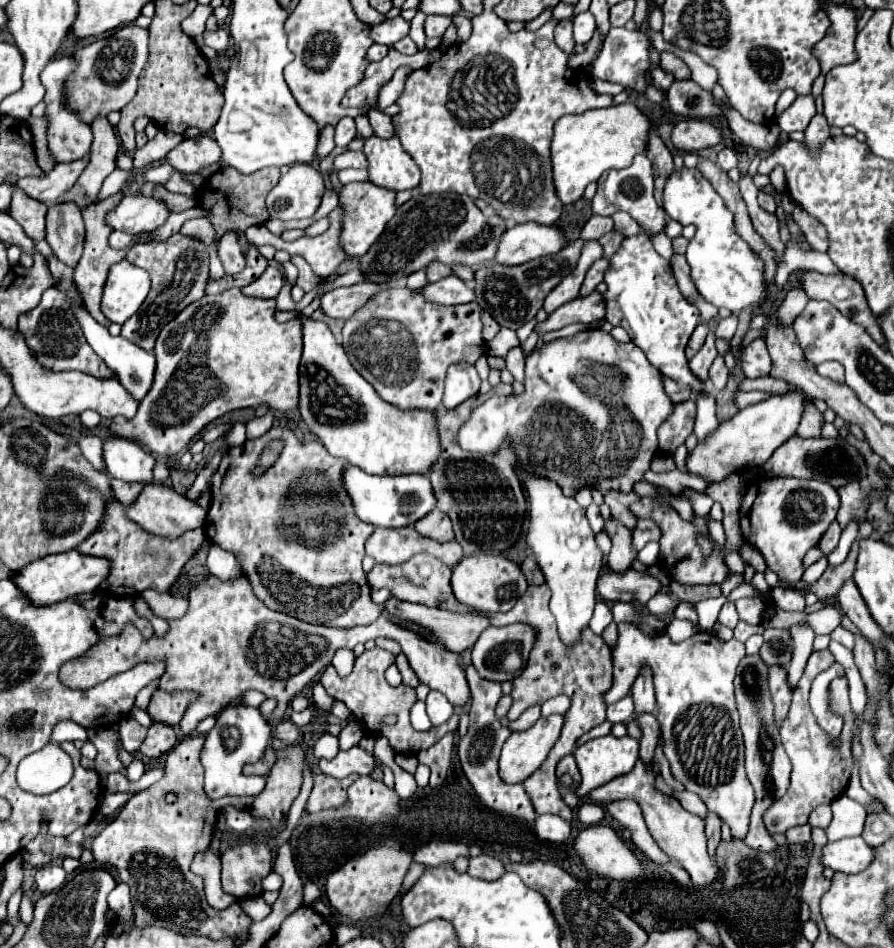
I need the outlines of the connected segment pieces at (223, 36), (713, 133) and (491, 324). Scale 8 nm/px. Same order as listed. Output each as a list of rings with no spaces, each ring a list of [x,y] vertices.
[[[218,28],[216,32],[204,32],[204,44],[214,48],[216,52],[224,52],[228,46],[228,32],[224,28]]]
[[[680,120],[672,132],[672,142],[682,152],[716,146],[720,140],[720,130],[710,120]]]
[[[482,312],[482,324],[484,324],[484,328],[482,328],[482,338],[488,342],[488,340],[492,340],[498,332],[500,332],[500,324],[490,316],[490,314],[486,314],[486,312]]]

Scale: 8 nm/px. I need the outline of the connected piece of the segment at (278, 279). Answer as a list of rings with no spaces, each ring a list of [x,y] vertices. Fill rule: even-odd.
[[[268,266],[266,272],[252,284],[248,284],[242,292],[254,298],[276,298],[280,288],[284,286],[284,274],[276,266]]]

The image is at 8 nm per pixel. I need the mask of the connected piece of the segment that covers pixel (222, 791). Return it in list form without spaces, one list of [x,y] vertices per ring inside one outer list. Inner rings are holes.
[[[238,702],[230,704],[226,710],[220,710],[214,728],[206,734],[206,744],[204,744],[206,750],[202,750],[202,764],[206,770],[206,780],[204,780],[206,794],[212,798],[222,798],[228,794],[258,796],[266,786],[266,778],[244,776],[242,766],[246,762],[260,760],[268,744],[270,744],[270,724],[260,714],[258,708],[244,706],[242,702]]]

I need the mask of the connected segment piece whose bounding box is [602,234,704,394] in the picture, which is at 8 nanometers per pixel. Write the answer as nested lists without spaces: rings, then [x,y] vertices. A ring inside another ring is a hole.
[[[646,234],[624,238],[618,252],[610,258],[604,282],[608,286],[602,294],[606,302],[606,320],[610,322],[610,314],[618,314],[612,310],[620,310],[622,326],[630,334],[632,342],[642,348],[650,364],[664,376],[688,386],[694,394],[702,394],[704,384],[692,374],[685,356],[686,345],[698,326],[700,314],[698,308],[680,294],[670,262],[654,250],[652,240]]]

